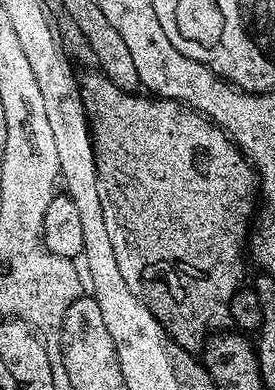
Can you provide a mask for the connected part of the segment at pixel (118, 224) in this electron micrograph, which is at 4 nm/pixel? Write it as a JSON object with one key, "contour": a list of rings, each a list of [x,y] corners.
{"contour":[[[93,70],[90,76],[82,75],[81,97],[85,103],[85,112],[91,118],[93,149],[95,150],[95,166],[99,178],[99,198],[103,202],[103,218],[107,221],[107,234],[111,234],[111,246],[115,246],[115,258],[119,261],[119,270],[131,286],[131,294],[155,314],[158,322],[165,327],[167,334],[179,346],[188,352],[196,353],[204,349],[211,334],[220,333],[230,327],[229,303],[231,298],[242,287],[241,275],[245,272],[245,260],[241,251],[246,251],[247,241],[251,236],[251,221],[259,204],[259,177],[244,152],[234,144],[233,139],[218,124],[202,116],[201,113],[188,108],[174,100],[146,98],[141,94],[130,94],[113,80],[102,76],[100,71]]]}

